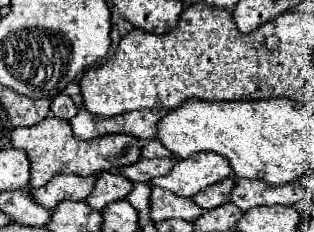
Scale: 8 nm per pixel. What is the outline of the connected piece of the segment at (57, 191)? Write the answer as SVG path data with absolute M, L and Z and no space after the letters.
M57 174L41 188L29 188L33 200L37 200L43 208L53 210L63 200L85 200L93 190L95 176L77 176L77 174Z

